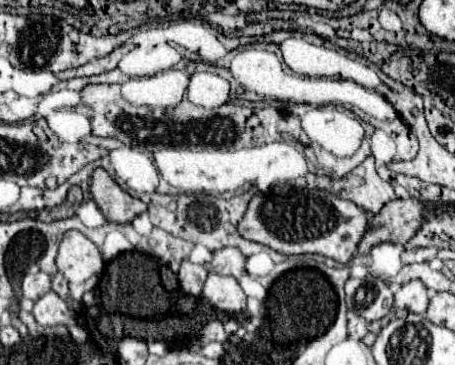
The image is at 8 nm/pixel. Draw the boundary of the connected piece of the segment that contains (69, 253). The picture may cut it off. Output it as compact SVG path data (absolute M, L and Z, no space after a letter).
M69 230L59 244L57 268L69 282L71 298L81 300L83 294L93 290L101 278L101 252L87 236L77 230Z

